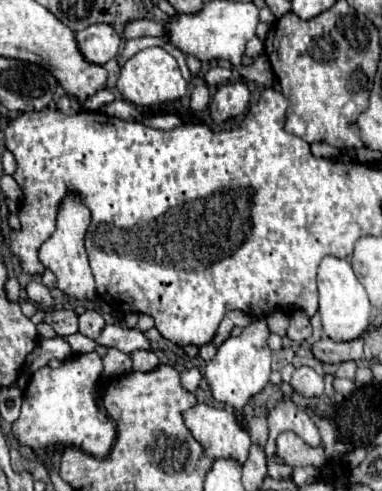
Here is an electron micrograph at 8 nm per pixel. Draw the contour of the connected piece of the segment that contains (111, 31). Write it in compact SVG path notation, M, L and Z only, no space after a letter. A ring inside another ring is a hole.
M93 24L75 34L85 58L93 64L107 64L119 52L119 32L111 24Z

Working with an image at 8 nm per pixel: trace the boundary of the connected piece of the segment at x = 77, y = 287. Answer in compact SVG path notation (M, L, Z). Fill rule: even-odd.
M79 196L67 198L59 208L57 230L39 250L39 258L41 258L43 266L57 276L57 288L75 300L95 300L97 298L95 280L93 280L93 274L91 274L91 268L87 262L85 246L83 246L83 238L89 228L89 222L91 222L91 212L83 206Z

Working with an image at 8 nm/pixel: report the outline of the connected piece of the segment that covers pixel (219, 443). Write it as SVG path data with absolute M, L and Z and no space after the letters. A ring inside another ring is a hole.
M199 402L197 406L193 406L191 410L185 412L185 424L191 430L193 438L203 446L205 454L211 460L235 460L239 464L243 464L247 460L247 452L251 446L251 438L247 428L235 418L233 412L227 412L225 408L215 408L215 406L207 406L203 402Z

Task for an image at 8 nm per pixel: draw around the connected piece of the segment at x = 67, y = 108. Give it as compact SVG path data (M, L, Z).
M59 98L59 102L57 102L57 110L61 110L63 114L75 114L77 110L81 110L81 104L77 102L77 100L73 100L73 98Z

